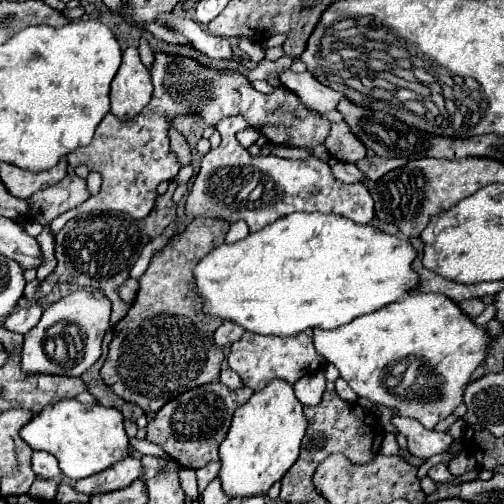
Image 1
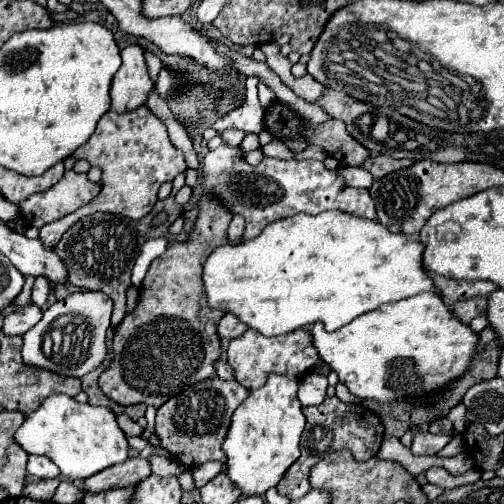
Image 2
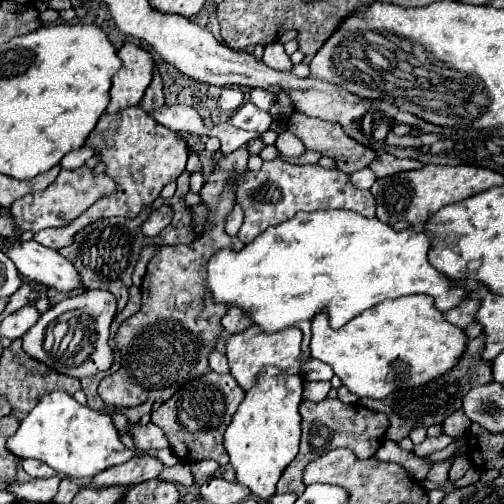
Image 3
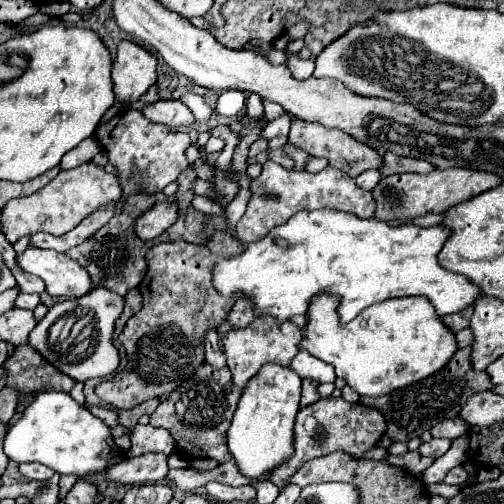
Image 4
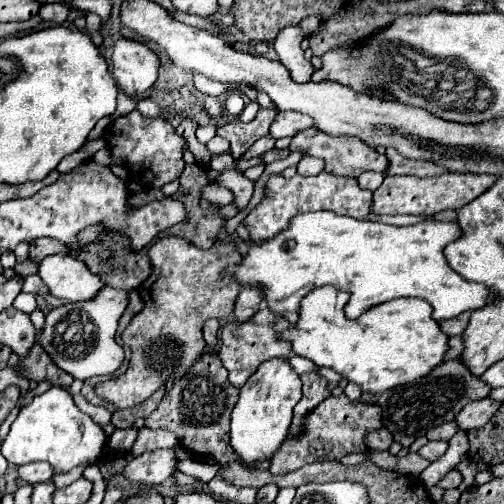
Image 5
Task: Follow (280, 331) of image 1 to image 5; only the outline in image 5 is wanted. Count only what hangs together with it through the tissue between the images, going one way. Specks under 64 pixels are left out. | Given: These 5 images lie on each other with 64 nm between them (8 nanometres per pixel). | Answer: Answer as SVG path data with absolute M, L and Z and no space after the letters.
M308 212L294 216L288 230L262 246L250 246L242 264L238 268L228 268L224 278L262 288L268 308L276 314L288 310L296 312L300 300L314 286L332 284L352 294L346 304L348 318L358 318L368 308L394 298L418 296L432 304L432 318L442 322L462 312L484 308L492 294L484 284L466 282L446 264L442 252L446 244L460 236L462 230L458 222L426 220L414 226L390 226L338 216L334 212Z

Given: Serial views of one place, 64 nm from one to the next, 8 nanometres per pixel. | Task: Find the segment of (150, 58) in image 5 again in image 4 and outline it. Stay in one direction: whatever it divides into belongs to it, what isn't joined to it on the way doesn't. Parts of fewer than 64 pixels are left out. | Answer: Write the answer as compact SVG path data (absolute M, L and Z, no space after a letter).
M122 40L112 66L116 104L106 112L102 122L108 122L120 112L120 102L136 102L152 84L156 84L156 56L142 46Z

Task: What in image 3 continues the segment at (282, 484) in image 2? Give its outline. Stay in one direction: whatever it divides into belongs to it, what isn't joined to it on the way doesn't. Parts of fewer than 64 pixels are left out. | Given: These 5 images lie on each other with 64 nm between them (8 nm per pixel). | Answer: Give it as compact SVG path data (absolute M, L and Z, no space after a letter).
M326 398L322 402L308 402L304 400L300 404L300 416L302 416L302 438L300 438L300 452L296 456L296 460L292 460L292 464L288 464L288 468L284 468L278 484L276 484L276 492L294 492L294 494L302 494L304 492L304 484L300 480L304 466L316 458L322 456L324 452L332 450L332 448L350 448L356 456L374 456L374 452L380 448L382 440L384 440L384 432L388 428L388 418L382 412L374 412L368 410L360 404L344 404L338 398Z

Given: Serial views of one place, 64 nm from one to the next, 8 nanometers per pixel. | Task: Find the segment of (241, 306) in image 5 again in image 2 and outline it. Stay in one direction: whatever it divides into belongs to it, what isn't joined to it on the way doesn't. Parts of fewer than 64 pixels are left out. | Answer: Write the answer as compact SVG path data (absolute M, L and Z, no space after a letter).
M224 314L220 324L218 324L218 334L220 338L226 338L226 340L232 340L236 336L242 336L246 332L246 324L242 324L240 320L236 320L236 316L232 314Z

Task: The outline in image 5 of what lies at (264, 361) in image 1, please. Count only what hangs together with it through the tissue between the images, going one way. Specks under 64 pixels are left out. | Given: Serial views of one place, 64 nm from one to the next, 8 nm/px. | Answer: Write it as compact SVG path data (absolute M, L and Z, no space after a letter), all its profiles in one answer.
M260 308L252 320L248 322L228 322L222 326L220 330L220 350L218 350L218 356L222 358L224 362L224 368L228 370L228 380L230 384L234 386L244 386L244 382L258 370L258 366L266 360L272 360L272 358L288 358L292 354L292 346L288 340L284 338L278 338L278 334L282 330L288 330L290 328L290 322L284 320L282 316L276 316L274 312L270 312L268 308Z

